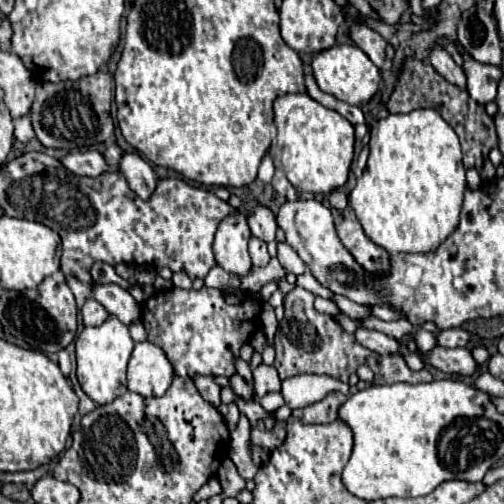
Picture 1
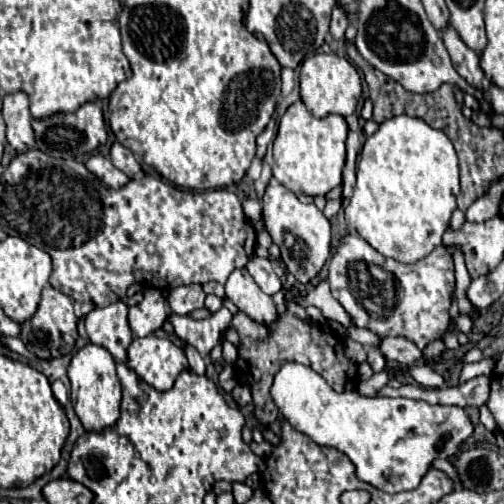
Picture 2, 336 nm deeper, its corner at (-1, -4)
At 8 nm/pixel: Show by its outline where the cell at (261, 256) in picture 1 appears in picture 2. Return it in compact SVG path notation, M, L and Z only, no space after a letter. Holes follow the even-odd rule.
M253 256L251 258L251 262L247 264L247 270L249 270L249 274L253 276L253 280L261 286L261 290L265 292L265 294L275 294L275 292L279 292L281 290L281 280L277 278L277 274L273 272L273 266L271 266L271 262L267 260L267 258L259 258L259 256Z

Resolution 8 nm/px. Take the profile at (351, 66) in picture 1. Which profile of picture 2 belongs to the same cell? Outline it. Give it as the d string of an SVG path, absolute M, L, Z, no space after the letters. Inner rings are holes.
M313 54L301 64L301 100L309 108L309 112L317 118L323 118L327 114L341 114L351 116L357 108L357 102L363 94L363 84L357 68L337 54Z

